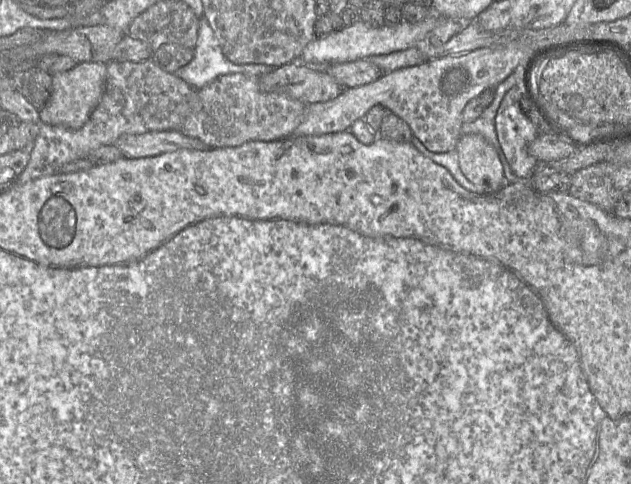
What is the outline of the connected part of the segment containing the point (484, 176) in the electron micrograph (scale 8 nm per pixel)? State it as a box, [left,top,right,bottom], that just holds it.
[455,133,504,192]

